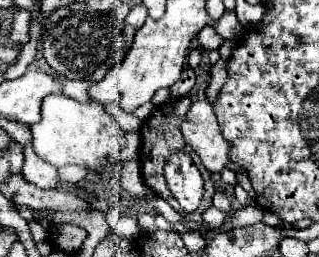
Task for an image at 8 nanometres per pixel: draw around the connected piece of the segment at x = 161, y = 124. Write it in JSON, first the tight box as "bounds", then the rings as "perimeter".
{"bounds":[139,97,215,221],"perimeter":[[[181,97],[181,99],[169,99],[167,103],[155,107],[155,111],[151,113],[151,117],[143,123],[141,127],[141,149],[139,149],[139,163],[141,163],[141,173],[143,173],[143,181],[147,183],[147,187],[151,187],[157,195],[161,195],[167,203],[169,203],[169,187],[167,187],[167,181],[165,181],[165,175],[163,175],[163,165],[167,163],[169,155],[175,153],[175,151],[183,151],[187,153],[193,163],[197,165],[197,169],[201,171],[201,177],[205,181],[205,191],[203,191],[203,199],[201,199],[201,209],[185,215],[187,219],[193,219],[193,221],[201,221],[201,213],[211,207],[211,197],[215,193],[215,187],[213,187],[213,181],[211,181],[211,173],[207,173],[207,169],[203,169],[203,163],[199,161],[199,157],[195,153],[191,153],[191,149],[187,149],[185,141],[183,141],[183,133],[181,133],[181,123],[183,123],[183,117],[187,113],[187,109],[191,107],[191,101],[187,97]]]}

